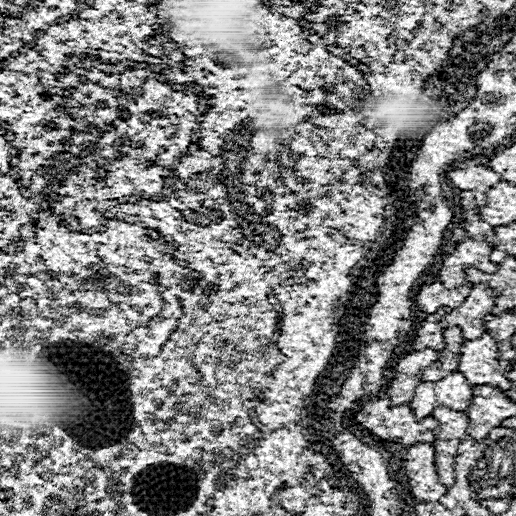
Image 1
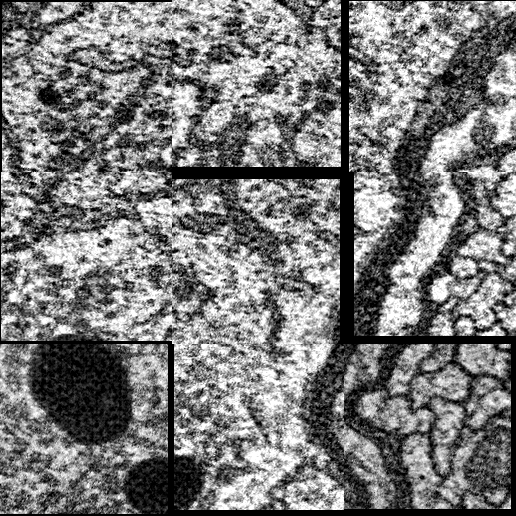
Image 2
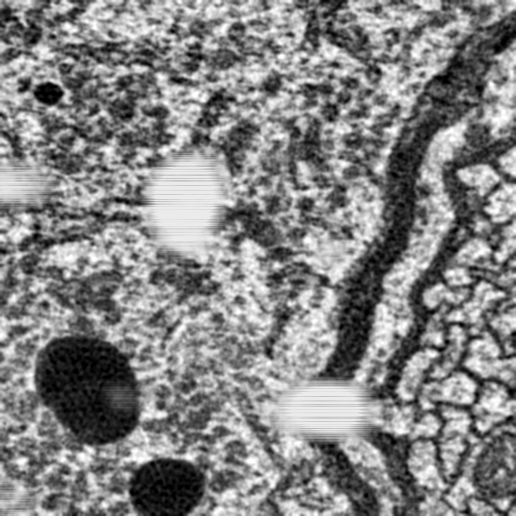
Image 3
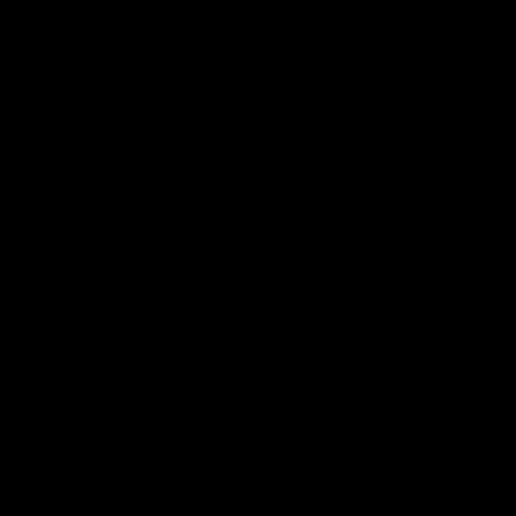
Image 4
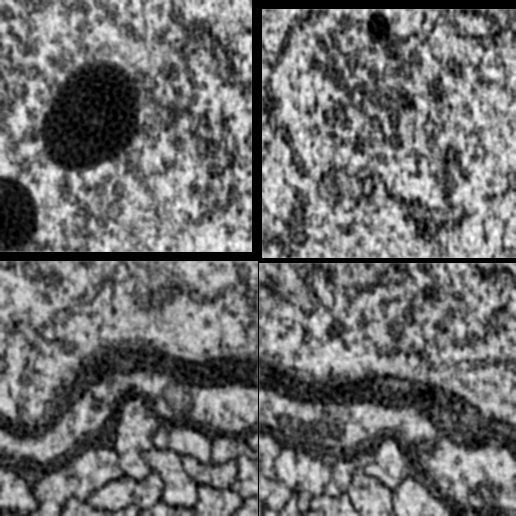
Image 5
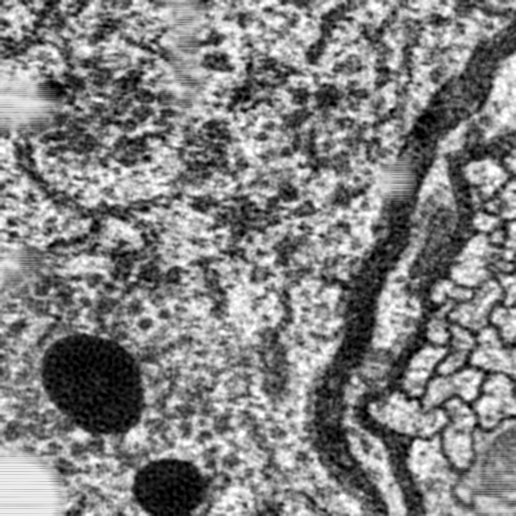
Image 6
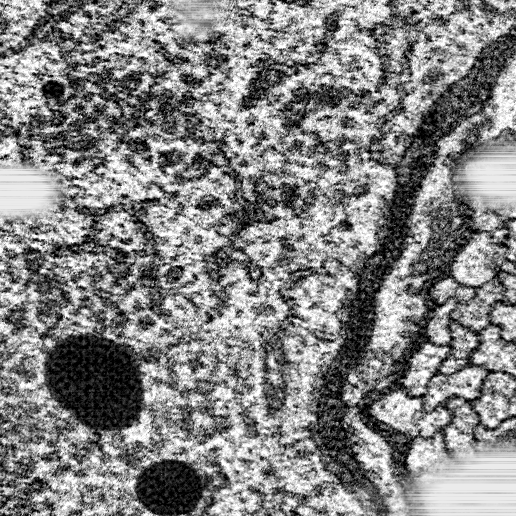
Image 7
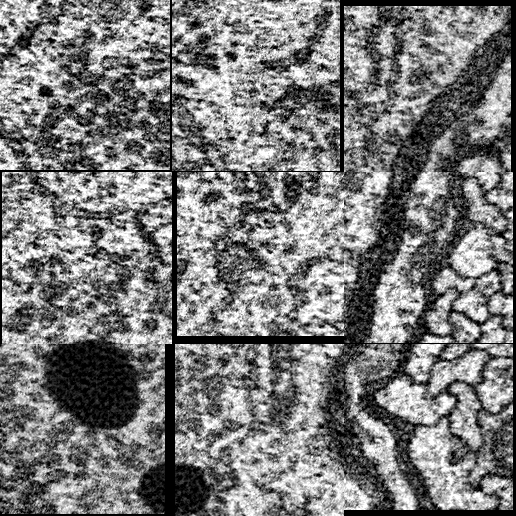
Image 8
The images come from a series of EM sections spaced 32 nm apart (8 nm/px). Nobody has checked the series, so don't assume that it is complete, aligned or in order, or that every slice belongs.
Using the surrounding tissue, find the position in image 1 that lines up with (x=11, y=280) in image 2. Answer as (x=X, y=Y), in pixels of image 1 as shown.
(x=10, y=283)

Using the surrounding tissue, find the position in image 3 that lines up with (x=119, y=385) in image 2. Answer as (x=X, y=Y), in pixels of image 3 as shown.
(x=124, y=387)

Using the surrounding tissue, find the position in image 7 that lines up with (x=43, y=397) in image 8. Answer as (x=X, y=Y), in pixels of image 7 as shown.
(x=46, y=393)

